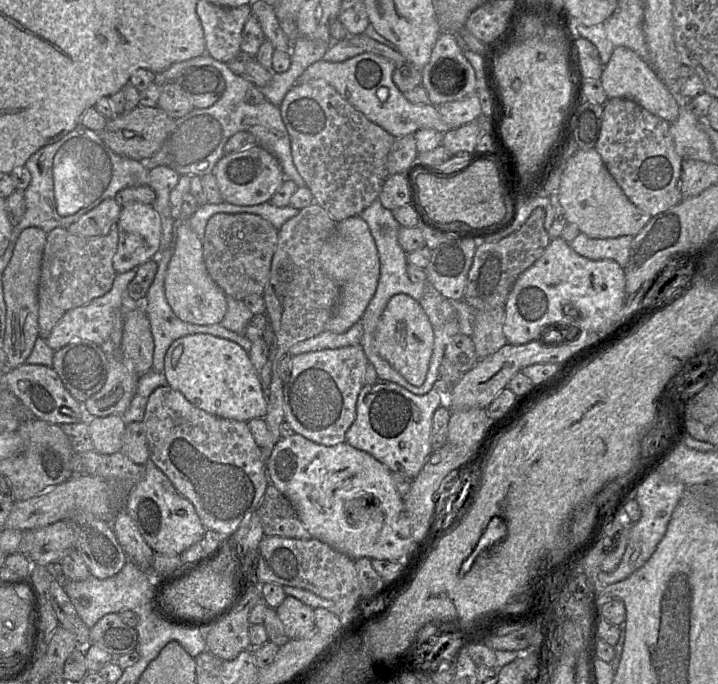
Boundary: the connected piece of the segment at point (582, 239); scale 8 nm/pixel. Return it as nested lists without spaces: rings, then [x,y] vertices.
[[[580,232],[568,245],[580,256],[590,260],[614,260],[624,269],[628,263],[633,238],[634,236],[627,235],[597,239]]]

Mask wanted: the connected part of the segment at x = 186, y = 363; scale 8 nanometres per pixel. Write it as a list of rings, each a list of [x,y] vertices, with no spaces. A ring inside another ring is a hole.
[[[204,333],[179,338],[170,345],[165,355],[164,374],[168,386],[181,392],[192,405],[209,414],[243,422],[254,418],[265,418],[267,404],[260,375],[255,370],[249,353],[233,341]]]

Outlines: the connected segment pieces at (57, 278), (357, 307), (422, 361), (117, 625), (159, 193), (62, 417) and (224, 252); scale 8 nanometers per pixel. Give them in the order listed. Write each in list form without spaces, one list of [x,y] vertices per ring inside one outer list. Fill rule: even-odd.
[[[118,223],[107,235],[83,237],[59,227],[47,233],[38,286],[40,338],[47,339],[59,320],[71,309],[86,305],[110,291],[116,276],[113,257],[118,247]]]
[[[359,215],[337,222],[320,250],[319,262],[321,268],[337,283],[340,290],[339,304],[326,323],[325,331],[345,333],[362,318],[375,294],[380,276],[378,250],[367,222]]]
[[[404,293],[392,296],[375,331],[375,348],[379,355],[410,384],[421,386],[428,372],[433,341],[433,328],[419,301]]]
[[[109,613],[90,628],[88,644],[94,644],[112,656],[119,657],[136,650],[138,633],[119,614]]]
[[[156,166],[149,170],[149,186],[156,198],[152,204],[159,214],[162,226],[160,251],[169,247],[172,241],[174,218],[171,213],[170,193],[178,184],[180,175],[166,166]]]
[[[23,364],[13,370],[5,370],[1,375],[1,382],[8,386],[22,405],[36,419],[51,424],[63,425],[78,422],[89,424],[90,417],[93,417],[86,415],[83,404],[72,397],[53,367]]]
[[[217,213],[211,216],[202,239],[203,257],[212,280],[226,297],[244,300],[252,294],[263,295],[270,277],[278,230],[259,215]]]

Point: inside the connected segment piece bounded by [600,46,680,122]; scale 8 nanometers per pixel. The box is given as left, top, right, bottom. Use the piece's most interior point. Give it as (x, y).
(626, 75)

